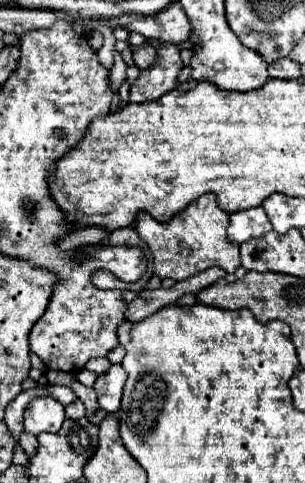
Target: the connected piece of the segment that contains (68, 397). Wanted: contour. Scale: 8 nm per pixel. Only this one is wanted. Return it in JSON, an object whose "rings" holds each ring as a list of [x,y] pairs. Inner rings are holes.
{"rings":[[[53,386],[53,398],[57,398],[63,406],[71,404],[77,400],[77,396],[73,394],[73,390],[69,390],[67,386]]]}

